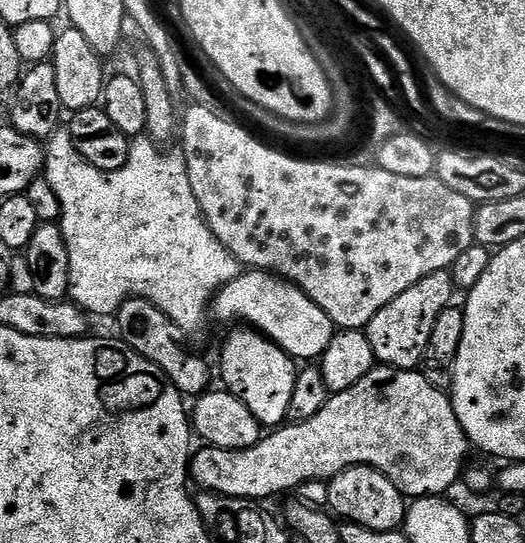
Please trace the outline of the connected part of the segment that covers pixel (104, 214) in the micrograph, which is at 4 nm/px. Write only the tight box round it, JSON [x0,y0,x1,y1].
[45,127,241,335]

